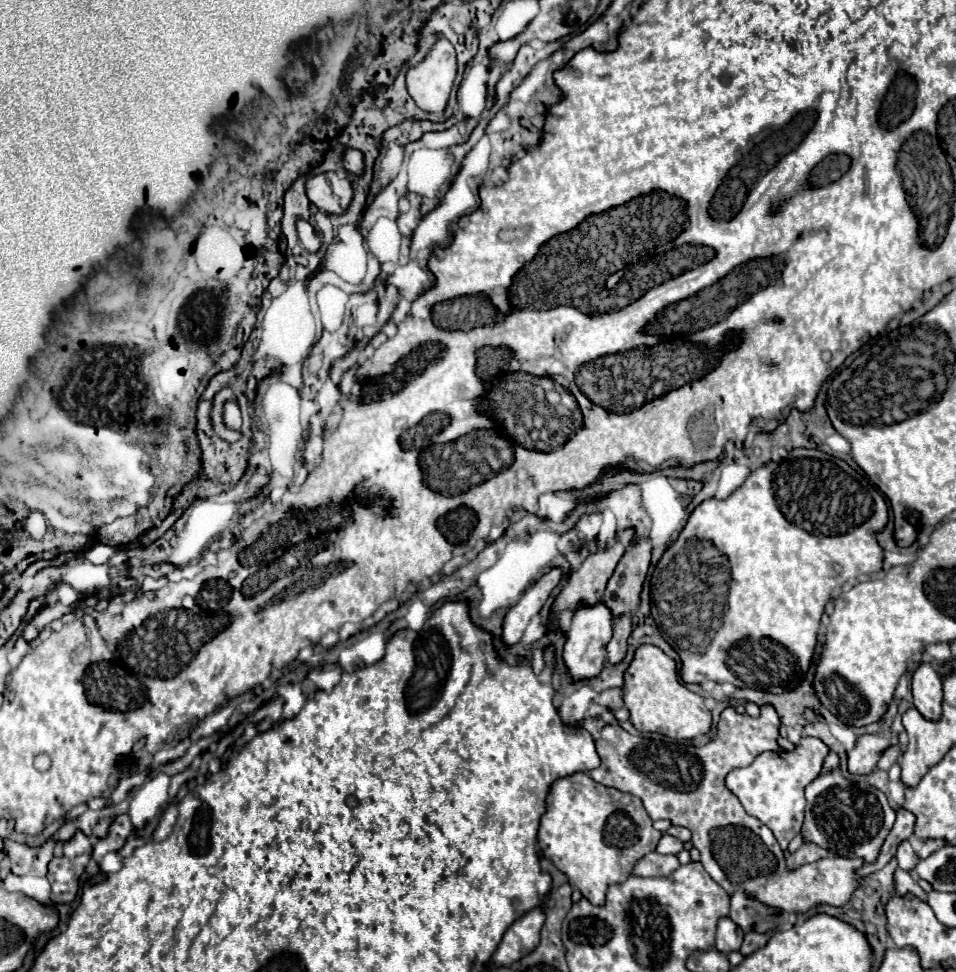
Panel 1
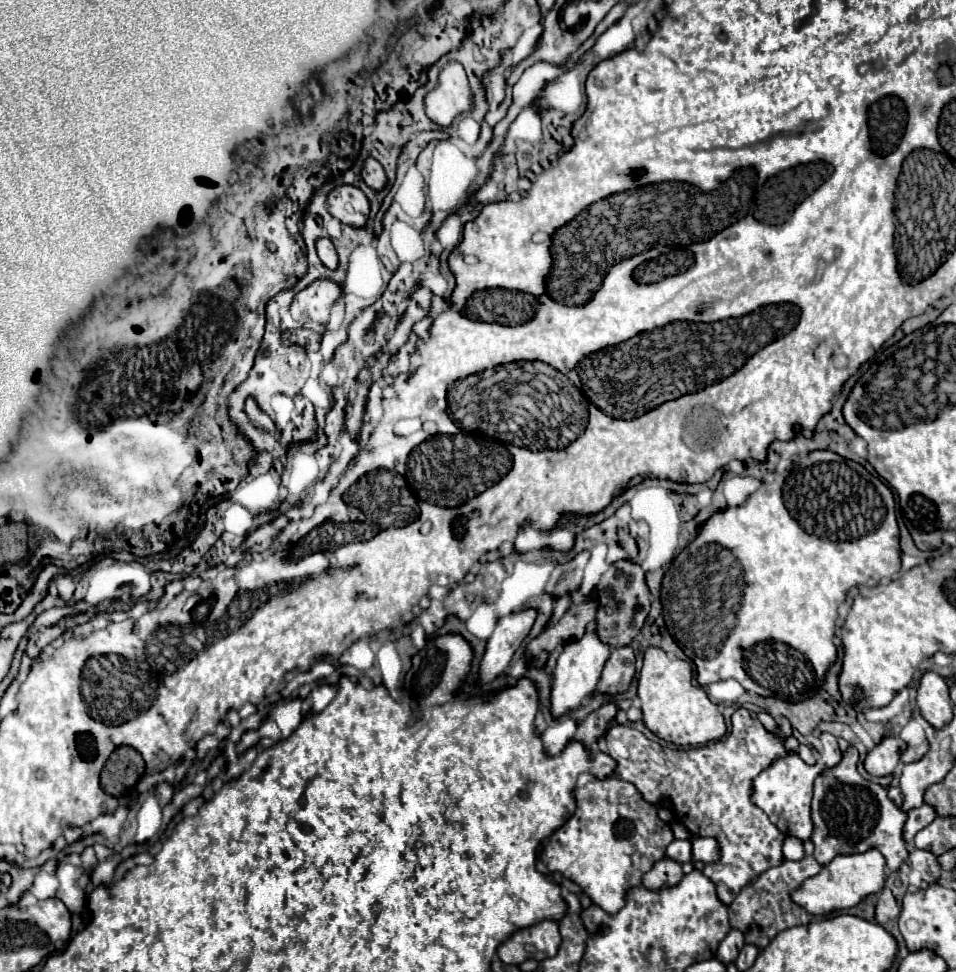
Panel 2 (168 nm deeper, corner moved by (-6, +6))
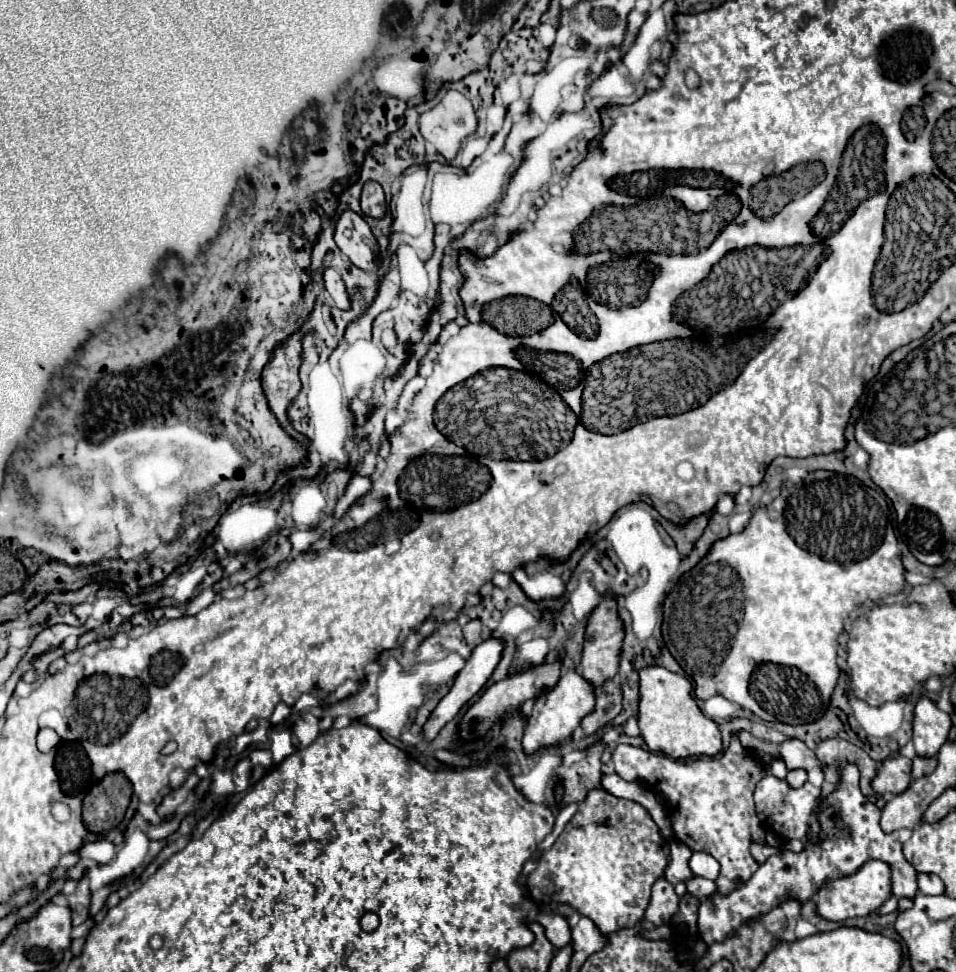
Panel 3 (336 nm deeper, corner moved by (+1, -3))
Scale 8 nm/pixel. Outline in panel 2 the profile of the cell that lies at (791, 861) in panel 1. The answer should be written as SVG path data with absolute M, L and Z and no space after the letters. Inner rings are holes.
M804 857L800 861L784 861L778 867L770 867L768 871L760 873L756 879L752 879L738 897L728 905L730 925L734 929L740 929L744 933L746 943L754 943L760 949L764 949L780 931L798 927L800 921L800 907L790 899L790 893L806 879L818 873L822 865L814 857Z

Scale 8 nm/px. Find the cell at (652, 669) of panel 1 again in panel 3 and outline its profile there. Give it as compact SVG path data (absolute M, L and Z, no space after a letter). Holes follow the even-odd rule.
M647 666L639 670L639 680L639 728L649 750L675 760L689 756L717 756L721 752L719 726L703 716L691 694L693 686L685 676L669 672L663 666Z

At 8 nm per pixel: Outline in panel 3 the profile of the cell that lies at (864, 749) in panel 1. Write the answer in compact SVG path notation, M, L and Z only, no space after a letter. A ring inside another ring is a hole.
M897 754L897 758L889 758L881 764L879 774L875 776L873 790L881 796L885 794L901 794L911 784L911 760Z

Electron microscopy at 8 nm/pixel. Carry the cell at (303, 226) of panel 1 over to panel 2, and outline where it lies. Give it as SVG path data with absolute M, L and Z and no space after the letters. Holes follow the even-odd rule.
M320 237L320 239L316 241L316 251L318 251L320 261L322 261L326 267L336 269L336 265L338 265L338 255L336 255L336 249L334 249L334 245L332 245L330 239Z

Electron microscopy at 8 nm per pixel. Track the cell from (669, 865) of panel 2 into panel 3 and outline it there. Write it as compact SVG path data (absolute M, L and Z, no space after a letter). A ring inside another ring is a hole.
M665 878L655 882L649 908L645 912L645 920L653 926L661 926L671 922L673 914L679 910L679 896L673 890L673 884L669 884Z

